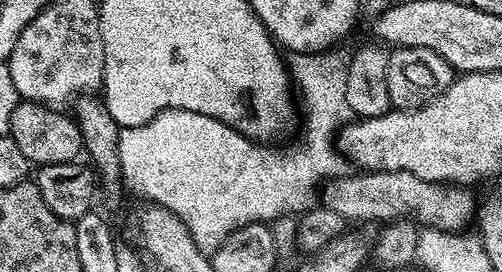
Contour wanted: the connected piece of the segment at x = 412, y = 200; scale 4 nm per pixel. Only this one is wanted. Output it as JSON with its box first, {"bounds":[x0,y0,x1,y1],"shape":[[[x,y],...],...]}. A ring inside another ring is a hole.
{"bounds":[321,172,476,233],"shape":[[[362,172],[360,176],[339,176],[329,179],[321,189],[323,207],[340,214],[345,221],[362,223],[378,221],[411,220],[424,228],[434,228],[446,233],[459,233],[475,219],[476,200],[462,186],[423,182],[410,172]]]}

